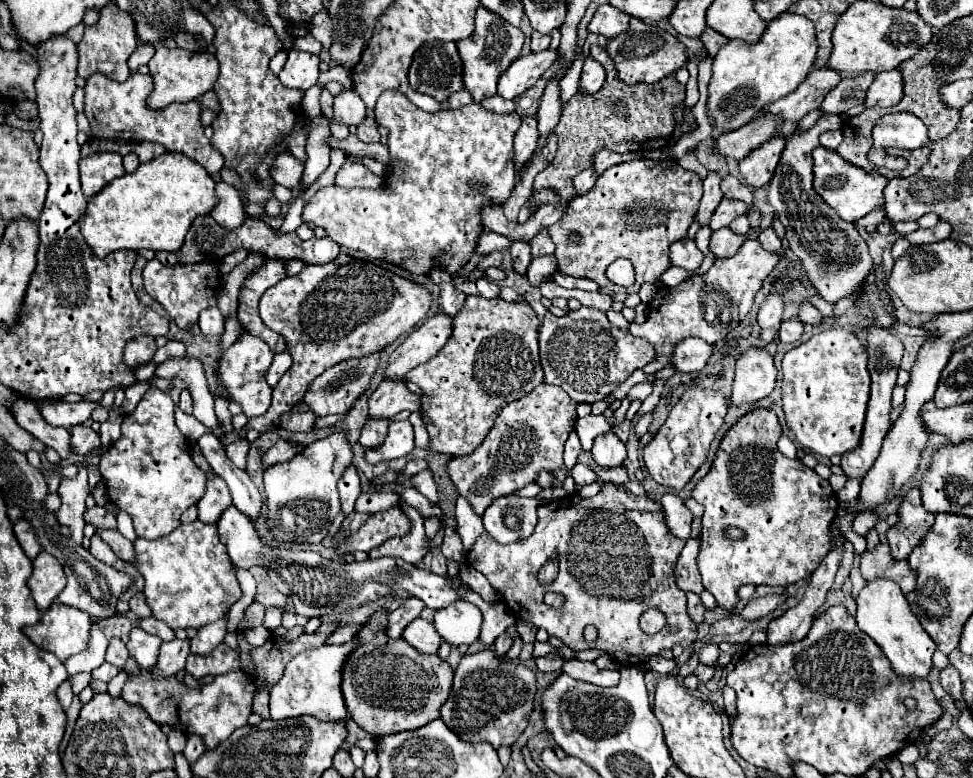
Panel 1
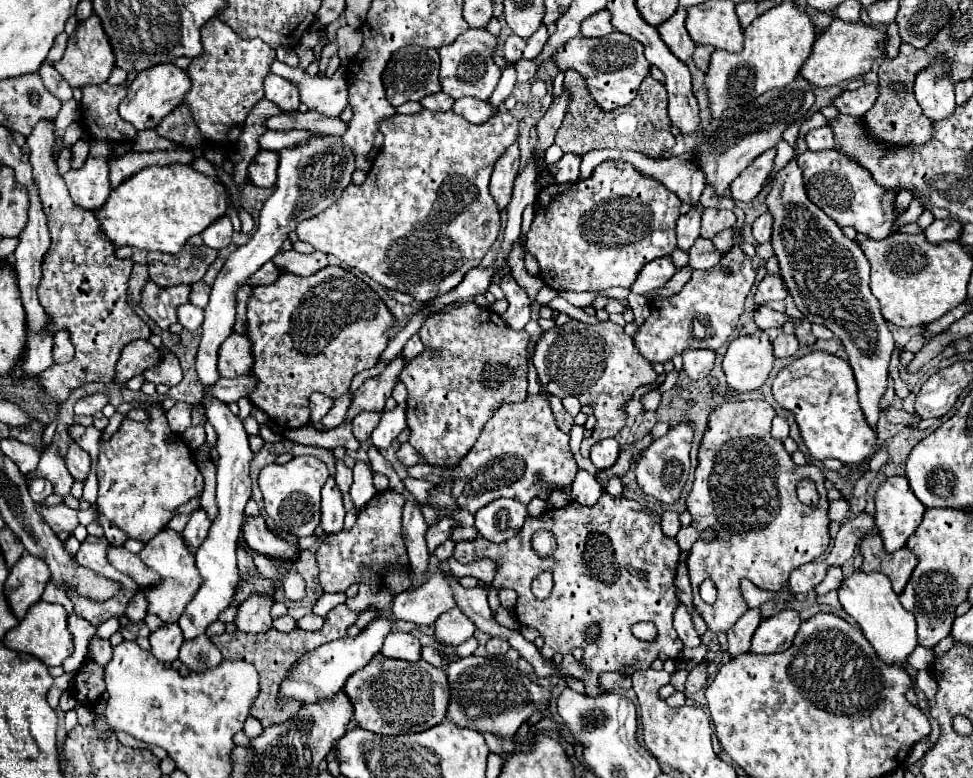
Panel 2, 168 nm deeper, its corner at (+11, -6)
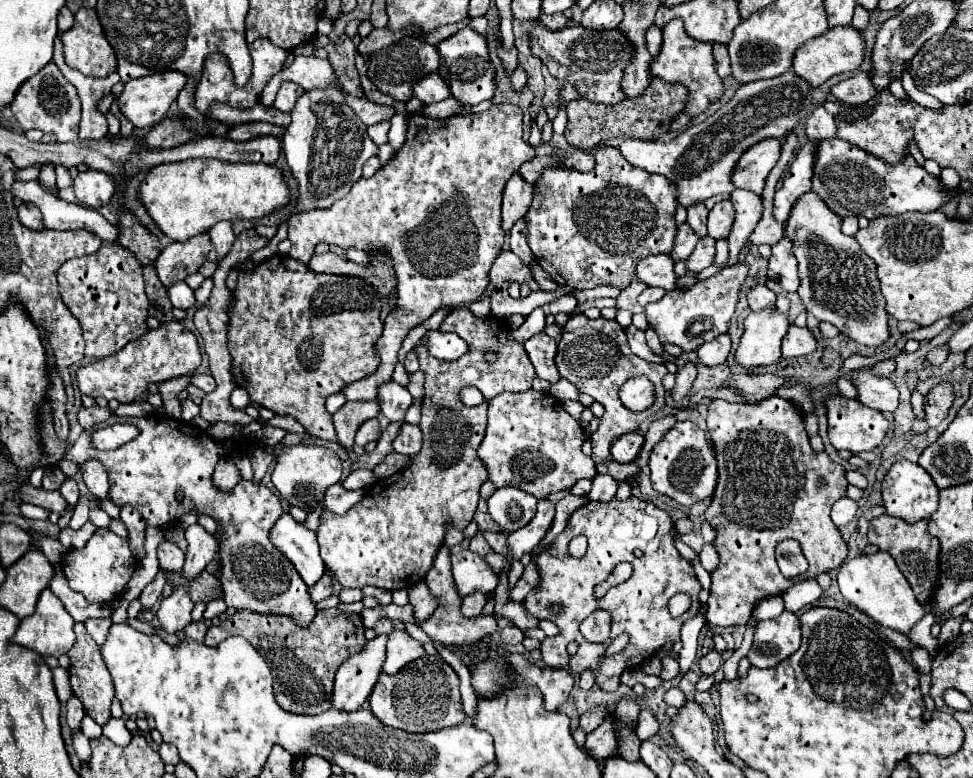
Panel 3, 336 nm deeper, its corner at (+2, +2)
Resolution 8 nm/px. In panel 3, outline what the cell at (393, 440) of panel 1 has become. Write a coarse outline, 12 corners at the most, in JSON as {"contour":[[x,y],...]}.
{"contour":[[395,381],[379,387],[381,413],[403,421],[411,393]]}

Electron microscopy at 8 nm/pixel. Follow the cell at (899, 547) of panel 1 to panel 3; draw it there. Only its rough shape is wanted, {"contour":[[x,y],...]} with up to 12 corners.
{"contour":[[921,465],[887,471],[885,513],[905,523],[929,519],[937,485]]}

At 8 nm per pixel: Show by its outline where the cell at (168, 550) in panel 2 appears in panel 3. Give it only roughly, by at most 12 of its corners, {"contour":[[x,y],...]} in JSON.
{"contour":[[161,541],[157,547],[163,569],[179,569],[185,555],[173,541]]}

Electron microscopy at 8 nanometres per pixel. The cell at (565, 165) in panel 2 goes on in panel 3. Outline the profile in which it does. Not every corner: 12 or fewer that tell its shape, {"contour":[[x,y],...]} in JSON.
{"contour":[[535,157],[521,165],[525,181],[535,183],[547,167],[563,167],[555,157]]}

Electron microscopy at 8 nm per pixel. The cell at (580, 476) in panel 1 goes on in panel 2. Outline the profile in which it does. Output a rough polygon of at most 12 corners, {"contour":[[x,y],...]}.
{"contour":[[580,469],[572,483],[572,501],[594,505],[604,487]]}

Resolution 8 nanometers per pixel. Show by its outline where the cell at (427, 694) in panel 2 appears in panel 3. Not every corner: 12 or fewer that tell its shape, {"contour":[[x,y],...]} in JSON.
{"contour":[[439,655],[381,673],[373,715],[409,733],[465,721],[459,677]]}

